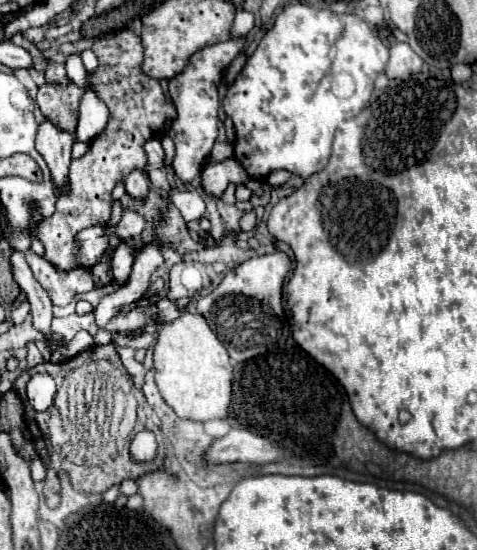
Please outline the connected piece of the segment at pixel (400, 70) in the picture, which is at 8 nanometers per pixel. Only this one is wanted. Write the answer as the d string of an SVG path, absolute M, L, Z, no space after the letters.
M395 43L389 53L391 57L385 69L385 75L389 79L405 79L409 75L419 73L423 67L423 59L407 43Z

